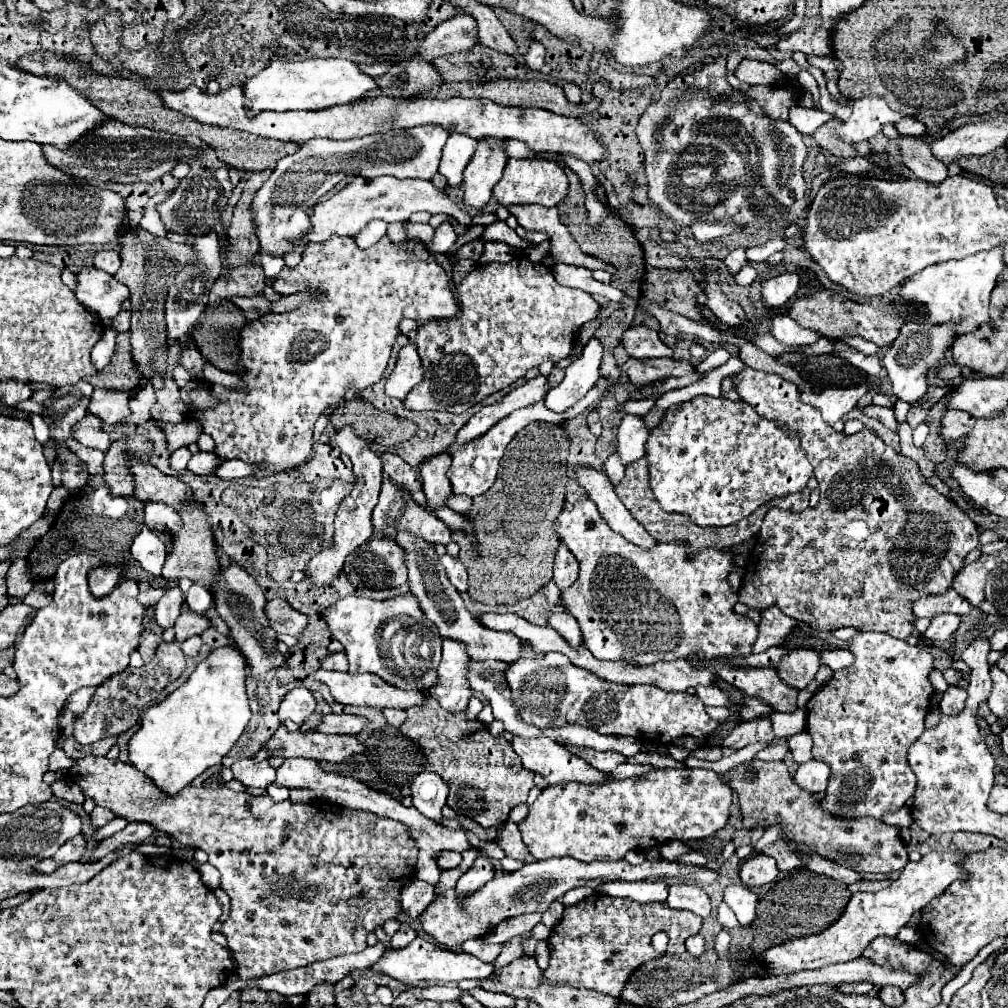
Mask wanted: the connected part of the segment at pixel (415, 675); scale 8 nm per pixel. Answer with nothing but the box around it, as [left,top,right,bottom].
[325,594,443,692]

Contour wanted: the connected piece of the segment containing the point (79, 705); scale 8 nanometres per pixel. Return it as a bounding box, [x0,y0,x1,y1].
[65,688,95,716]

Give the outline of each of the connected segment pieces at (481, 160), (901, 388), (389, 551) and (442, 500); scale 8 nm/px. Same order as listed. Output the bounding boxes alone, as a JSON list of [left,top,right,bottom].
[[463,138,507,210],[883,322,957,404],[343,538,407,588],[421,452,453,508]]

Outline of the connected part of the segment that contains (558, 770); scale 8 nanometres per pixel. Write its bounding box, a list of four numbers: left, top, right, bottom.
[511,736,609,786]

